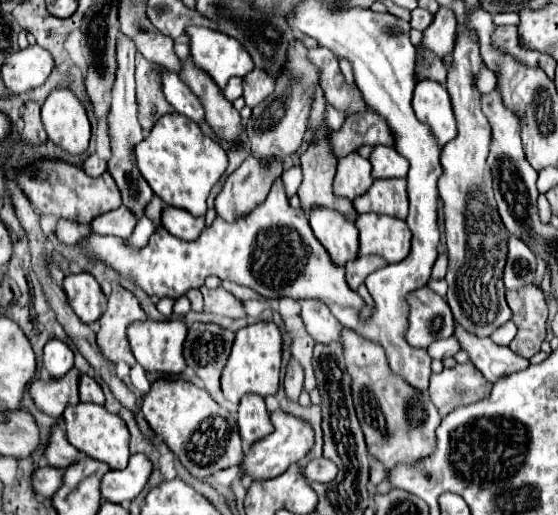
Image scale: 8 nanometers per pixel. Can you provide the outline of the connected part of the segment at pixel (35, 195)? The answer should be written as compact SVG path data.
M46 159L46 169L42 167L44 161L36 161L36 169L34 165L30 165L22 169L18 175L18 185L24 189L26 197L40 213L72 219L76 223L90 223L94 217L114 211L116 207L122 205L120 191L108 173L92 179L84 173L82 167L74 167L62 161L48 161L48 159Z

